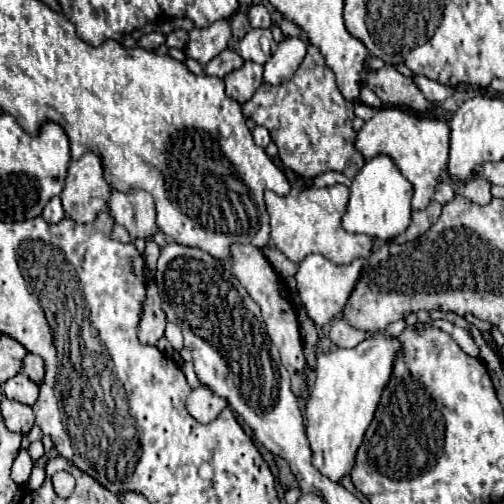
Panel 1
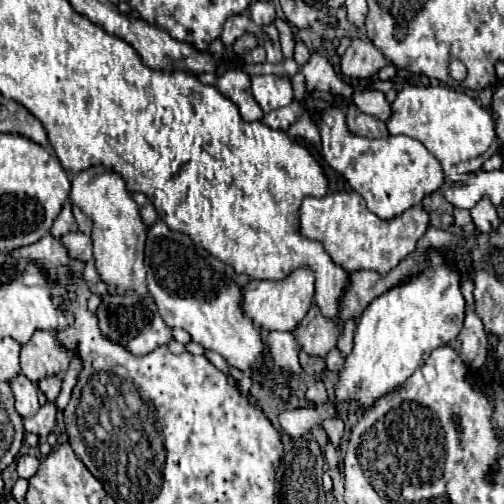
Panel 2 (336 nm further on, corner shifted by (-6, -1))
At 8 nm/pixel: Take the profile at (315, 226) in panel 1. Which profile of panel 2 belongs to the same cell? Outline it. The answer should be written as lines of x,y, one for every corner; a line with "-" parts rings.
329,193
321,199
305,197
299,213
299,233
307,239
319,241
331,261
345,271
379,271
387,273
399,261
403,261
423,237
429,227
429,215
421,205
407,209
403,215
383,221
365,207
365,201
359,193

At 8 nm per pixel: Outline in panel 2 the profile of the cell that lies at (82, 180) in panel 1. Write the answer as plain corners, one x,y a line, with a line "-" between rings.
97,169
81,171
71,183
71,201
77,205
91,221
93,221
93,257
101,279
109,287
117,287
121,293
137,291
145,293
145,265
143,265
143,249
145,249
145,233
147,227
139,217
139,207
129,195
123,177
115,171
97,173

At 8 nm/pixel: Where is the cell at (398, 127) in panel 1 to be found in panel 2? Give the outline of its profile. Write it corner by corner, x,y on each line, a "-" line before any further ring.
407,85
397,93
391,109
395,109
395,113
391,113
391,121
387,121
387,131
391,135
419,139
441,163
445,181
451,185
463,185
463,181
469,181
469,177
479,173
481,165
499,151
491,113
463,91

